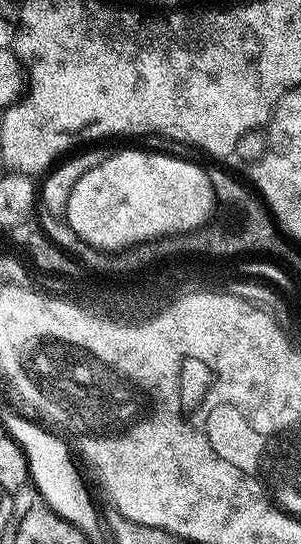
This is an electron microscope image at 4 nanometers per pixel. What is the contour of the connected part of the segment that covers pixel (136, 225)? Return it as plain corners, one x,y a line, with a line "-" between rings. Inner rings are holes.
123,149
120,153
112,152
100,165
93,167
93,171
75,178
65,220
86,245
101,250
104,246
140,245
163,237
202,230
212,220
215,208
215,192
211,189
204,166
182,161
179,157
166,157
163,153

